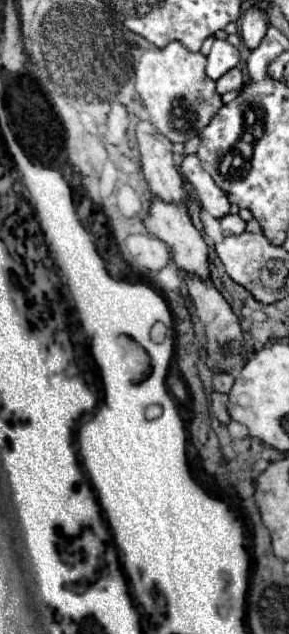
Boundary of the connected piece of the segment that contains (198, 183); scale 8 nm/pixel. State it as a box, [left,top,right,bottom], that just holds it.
[181,154,229,218]

